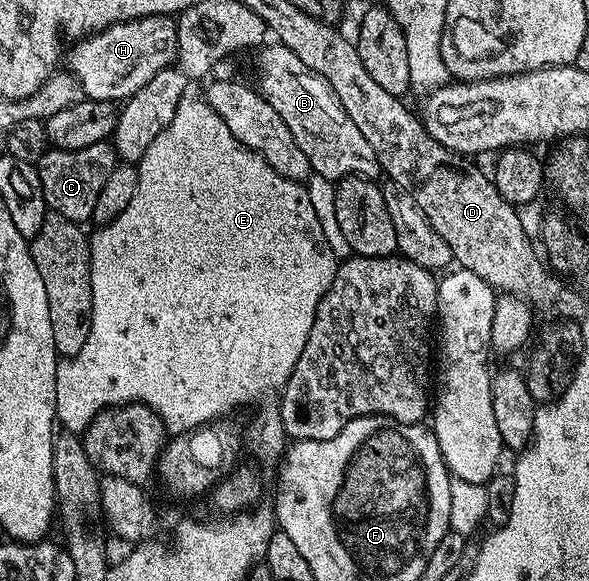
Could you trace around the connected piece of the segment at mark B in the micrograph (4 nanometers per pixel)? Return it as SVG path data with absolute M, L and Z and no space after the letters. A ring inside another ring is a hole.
M267 43L257 49L256 88L270 103L272 110L276 110L280 118L284 118L284 126L292 130L292 138L296 138L296 146L304 150L313 175L335 182L346 176L377 177L380 169L376 150L368 146L368 141L365 140L364 134L360 134L356 122L348 118L348 110L340 106L336 90L332 90L332 86L328 86L326 79L316 74L316 70L308 70L308 66L304 66L304 62L300 62L300 58L296 58L296 54L292 54L292 50L288 50L285 44L273 43Z

